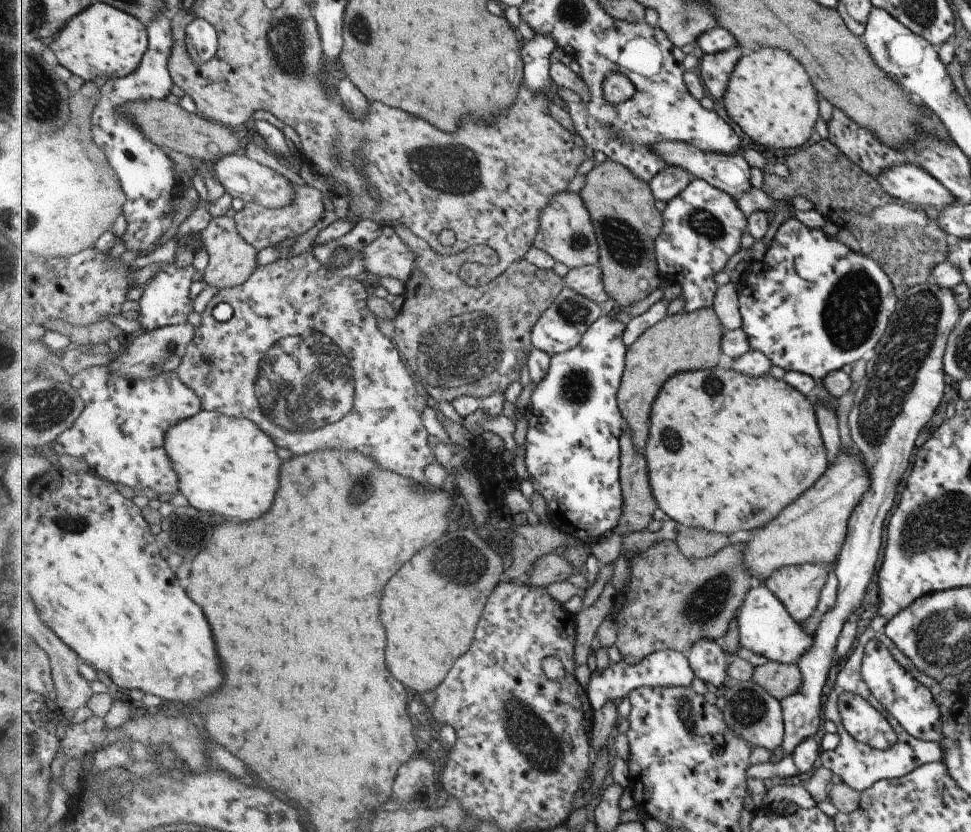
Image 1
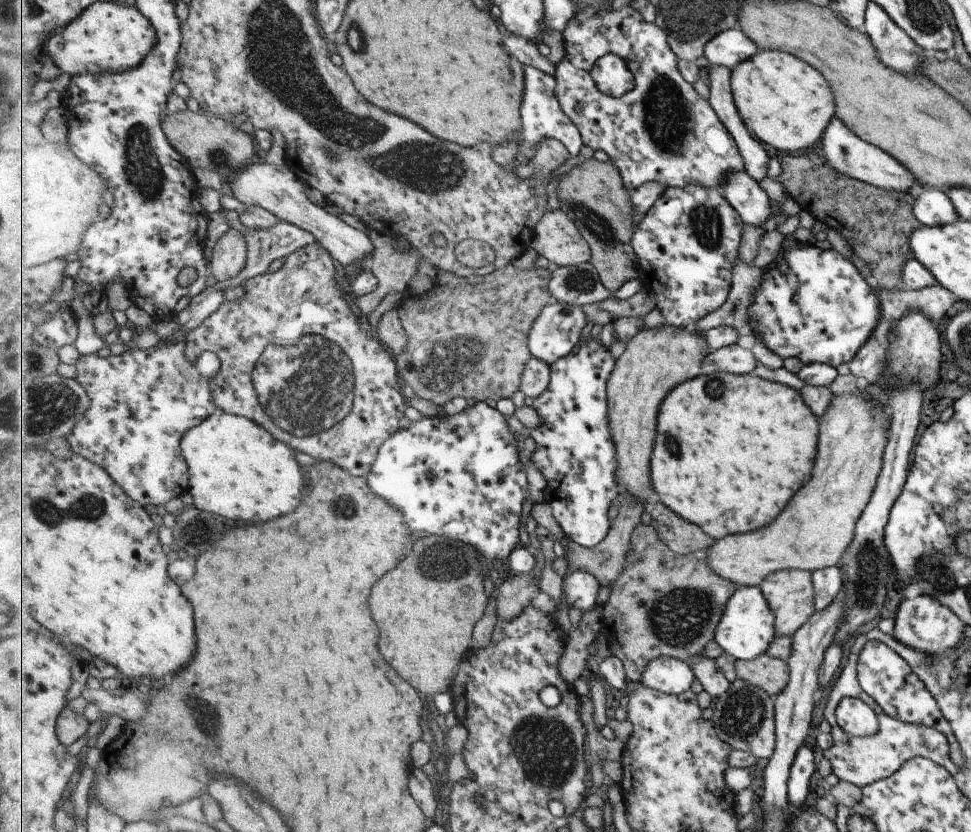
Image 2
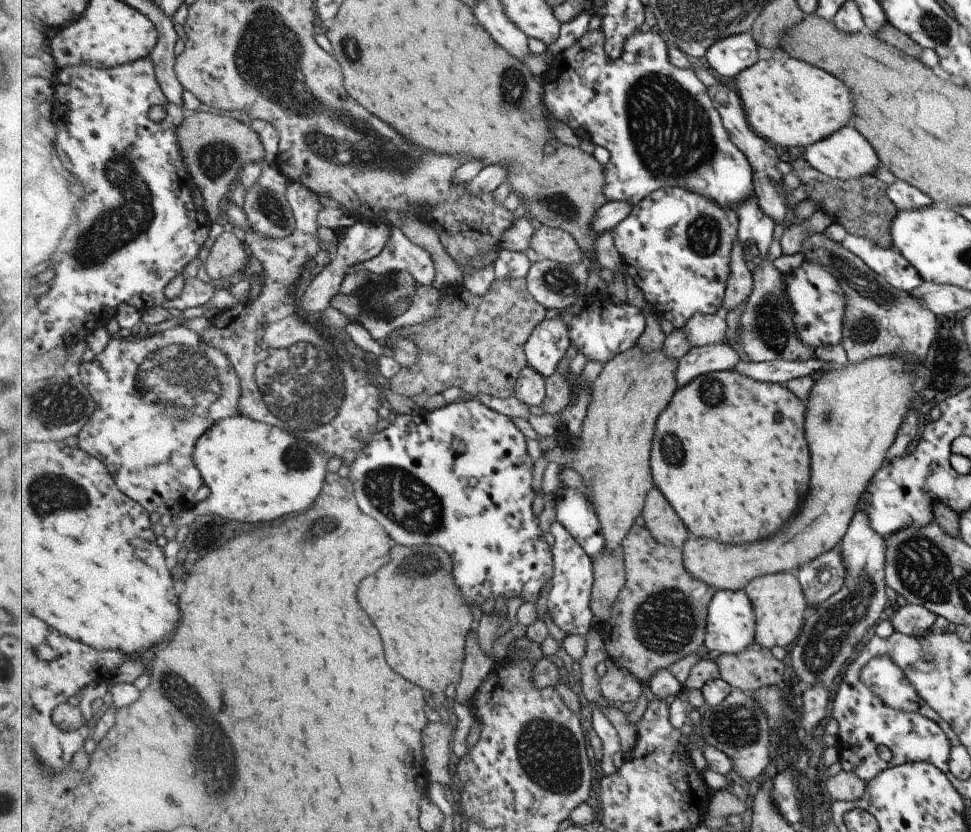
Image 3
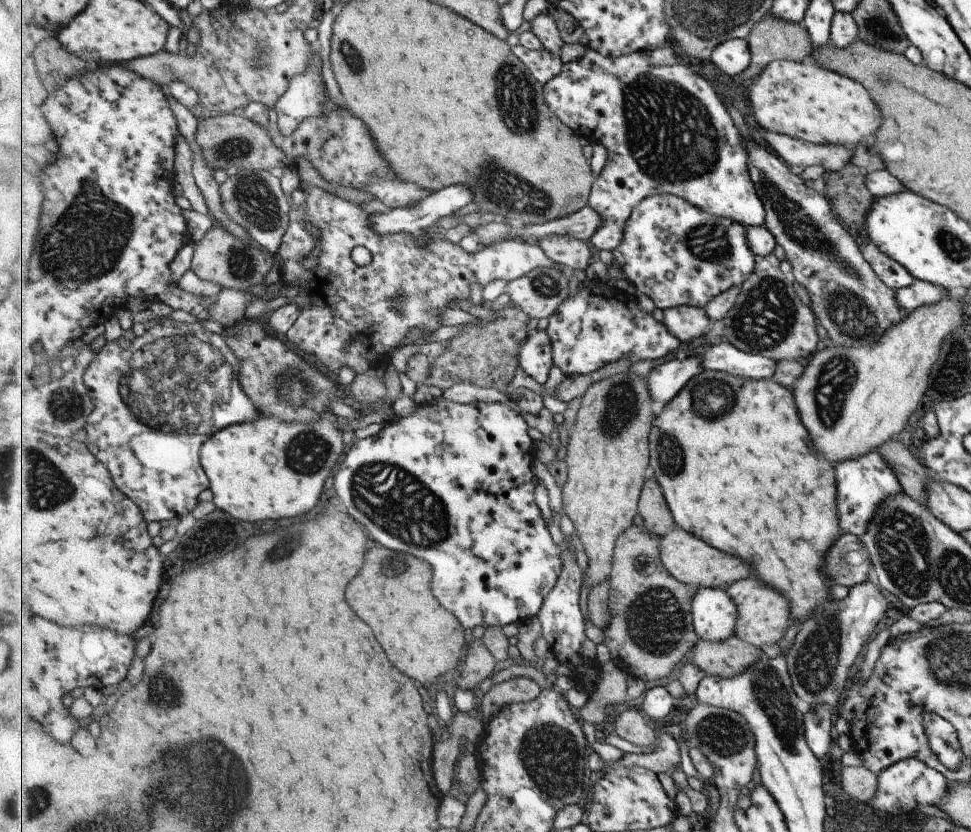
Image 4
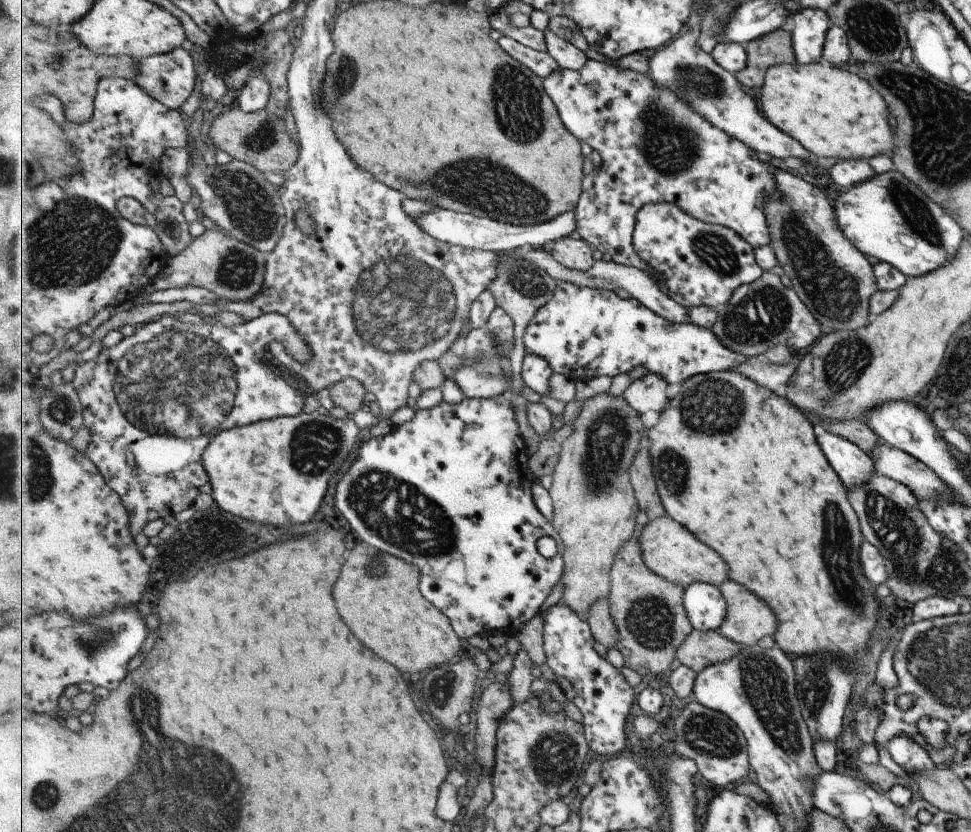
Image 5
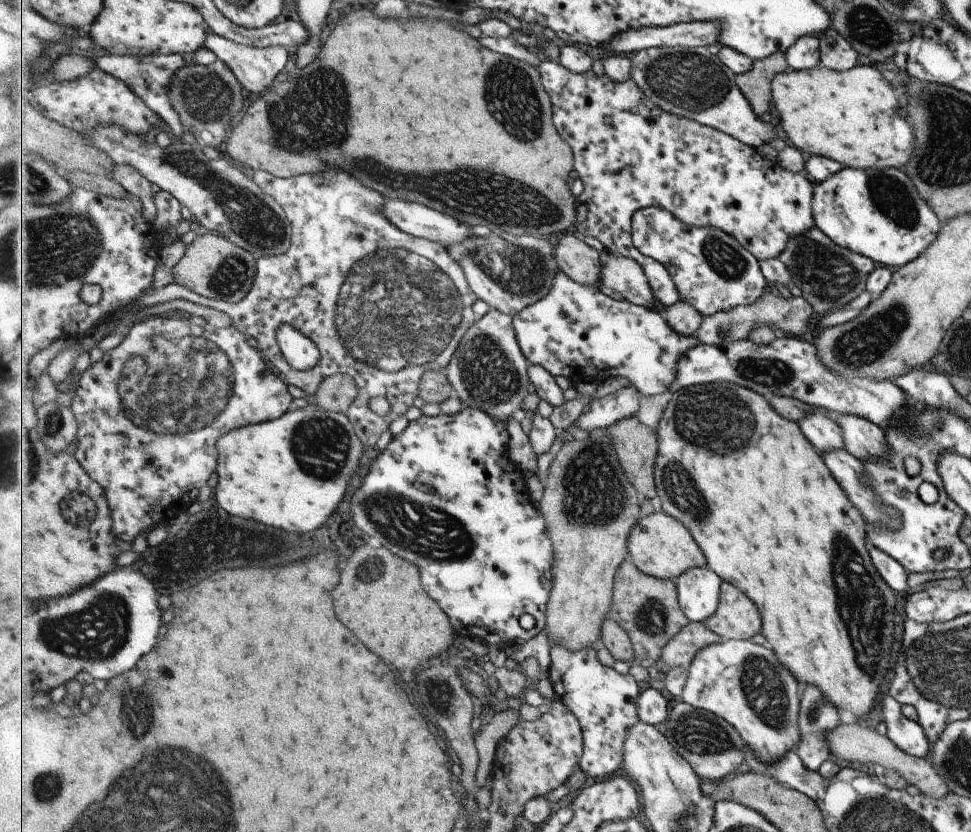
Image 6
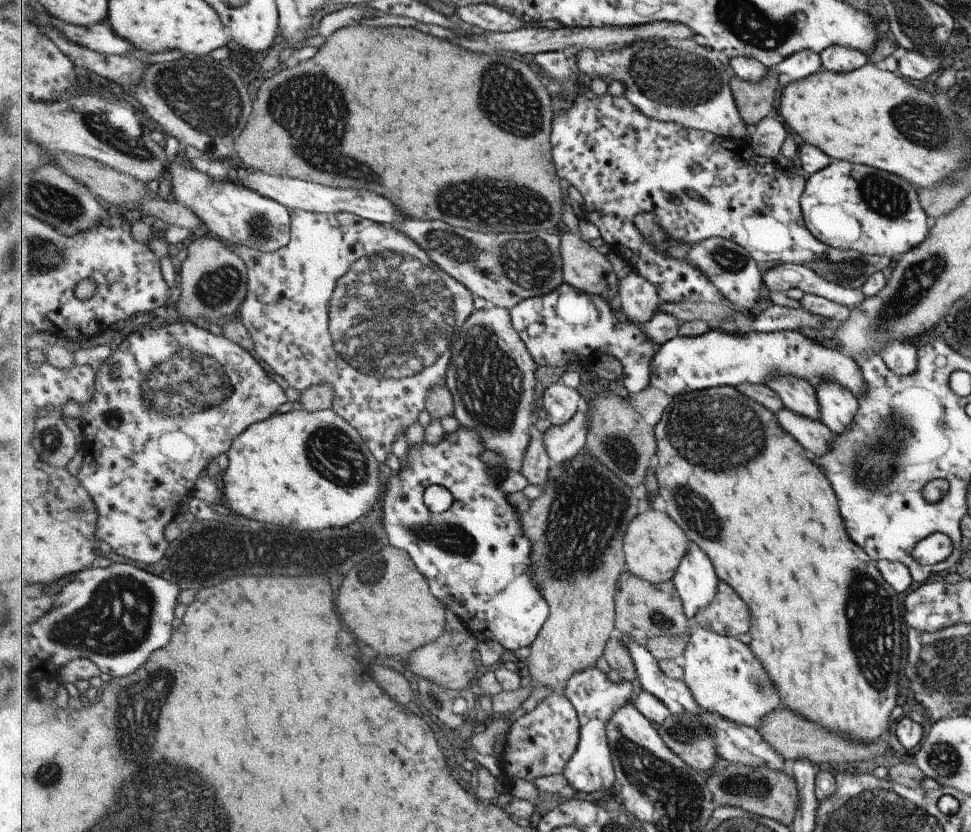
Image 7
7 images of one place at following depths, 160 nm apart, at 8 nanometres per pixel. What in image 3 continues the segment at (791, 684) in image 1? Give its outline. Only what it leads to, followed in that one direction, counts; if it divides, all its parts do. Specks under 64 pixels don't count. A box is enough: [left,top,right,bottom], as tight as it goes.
[716,644,787,692]

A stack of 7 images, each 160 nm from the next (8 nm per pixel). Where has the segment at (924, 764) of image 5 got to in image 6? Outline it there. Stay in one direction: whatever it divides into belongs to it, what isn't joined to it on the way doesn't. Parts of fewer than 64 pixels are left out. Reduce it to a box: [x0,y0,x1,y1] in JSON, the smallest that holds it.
[881,693,930,758]

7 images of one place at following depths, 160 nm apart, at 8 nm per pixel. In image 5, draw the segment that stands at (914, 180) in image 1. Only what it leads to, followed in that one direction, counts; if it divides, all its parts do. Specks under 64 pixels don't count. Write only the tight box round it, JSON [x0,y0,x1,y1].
[649,12,810,162]

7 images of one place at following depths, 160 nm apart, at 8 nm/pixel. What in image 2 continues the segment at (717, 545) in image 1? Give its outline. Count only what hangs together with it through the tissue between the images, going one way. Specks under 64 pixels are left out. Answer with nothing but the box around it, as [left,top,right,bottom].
[651,502,716,555]

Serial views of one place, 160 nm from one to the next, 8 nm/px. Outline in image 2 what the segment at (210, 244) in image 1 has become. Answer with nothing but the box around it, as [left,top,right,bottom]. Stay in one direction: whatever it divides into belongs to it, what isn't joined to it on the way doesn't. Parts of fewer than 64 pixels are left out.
[210,228,249,281]

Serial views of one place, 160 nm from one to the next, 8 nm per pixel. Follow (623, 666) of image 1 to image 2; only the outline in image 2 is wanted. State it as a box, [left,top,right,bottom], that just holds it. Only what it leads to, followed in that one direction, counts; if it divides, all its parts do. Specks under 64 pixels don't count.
[639,657,695,694]

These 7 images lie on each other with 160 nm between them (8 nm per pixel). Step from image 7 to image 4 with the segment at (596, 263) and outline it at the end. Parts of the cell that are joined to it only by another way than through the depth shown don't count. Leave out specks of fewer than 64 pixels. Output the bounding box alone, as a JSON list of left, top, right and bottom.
[537,234,594,270]

